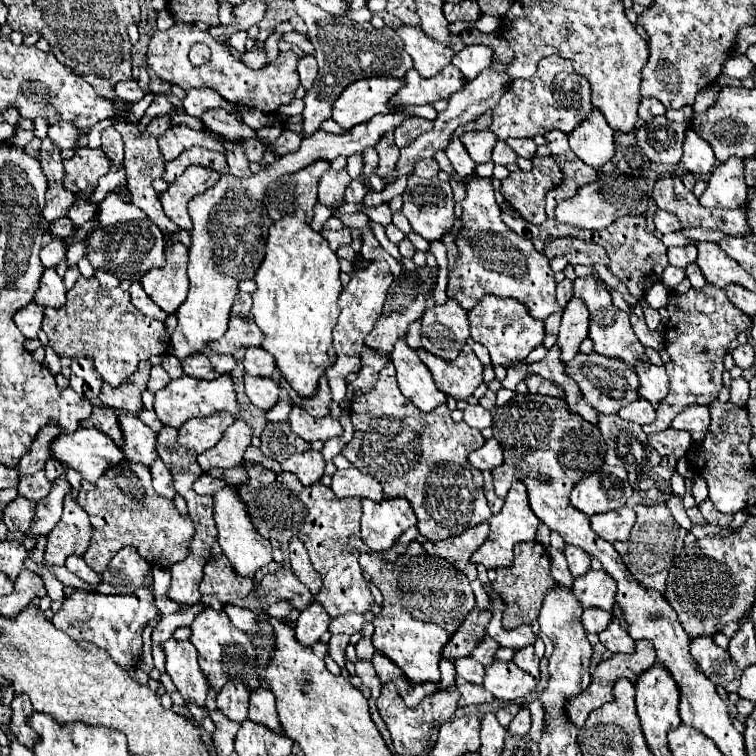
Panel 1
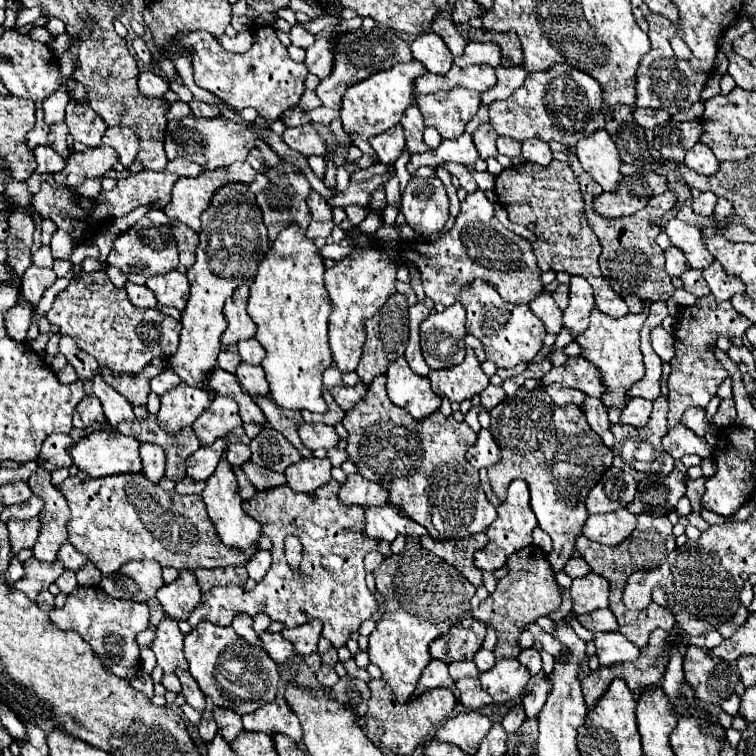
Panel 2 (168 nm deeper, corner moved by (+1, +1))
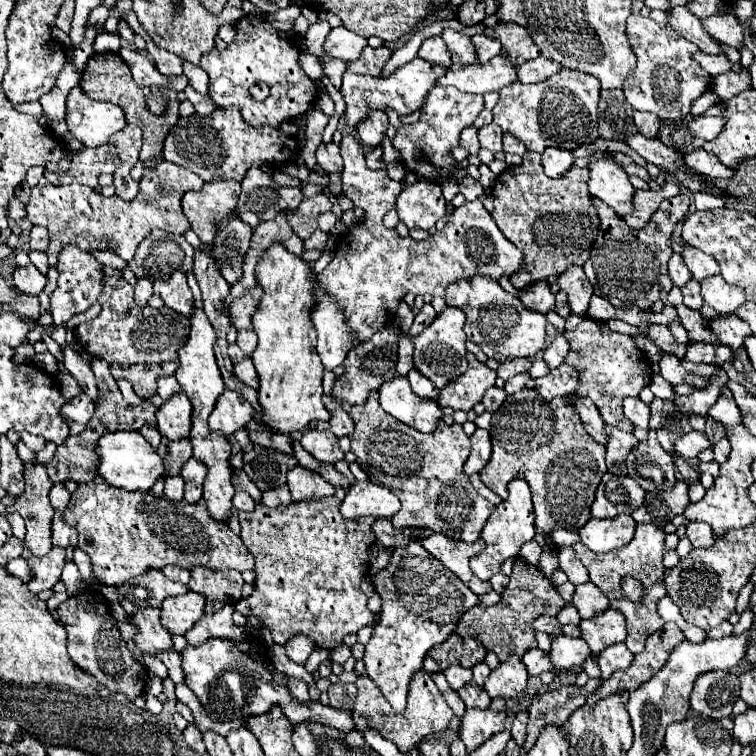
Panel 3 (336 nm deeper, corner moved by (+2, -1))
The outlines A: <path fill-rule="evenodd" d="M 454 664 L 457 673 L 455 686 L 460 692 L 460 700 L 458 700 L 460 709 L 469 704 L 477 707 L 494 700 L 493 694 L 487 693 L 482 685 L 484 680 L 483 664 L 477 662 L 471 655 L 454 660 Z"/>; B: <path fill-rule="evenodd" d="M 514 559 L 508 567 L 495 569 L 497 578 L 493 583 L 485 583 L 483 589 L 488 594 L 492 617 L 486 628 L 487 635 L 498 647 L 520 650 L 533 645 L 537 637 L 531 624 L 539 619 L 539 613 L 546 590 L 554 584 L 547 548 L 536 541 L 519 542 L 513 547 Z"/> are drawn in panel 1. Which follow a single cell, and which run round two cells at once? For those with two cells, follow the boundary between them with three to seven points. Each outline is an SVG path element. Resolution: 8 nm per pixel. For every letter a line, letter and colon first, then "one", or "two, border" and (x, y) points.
A: two, border (457, 676), (459, 675), (472, 683), (481, 685)
B: two, border (492, 583), (492, 588), (502, 600), (502, 626), (513, 628), (523, 624), (530, 625)

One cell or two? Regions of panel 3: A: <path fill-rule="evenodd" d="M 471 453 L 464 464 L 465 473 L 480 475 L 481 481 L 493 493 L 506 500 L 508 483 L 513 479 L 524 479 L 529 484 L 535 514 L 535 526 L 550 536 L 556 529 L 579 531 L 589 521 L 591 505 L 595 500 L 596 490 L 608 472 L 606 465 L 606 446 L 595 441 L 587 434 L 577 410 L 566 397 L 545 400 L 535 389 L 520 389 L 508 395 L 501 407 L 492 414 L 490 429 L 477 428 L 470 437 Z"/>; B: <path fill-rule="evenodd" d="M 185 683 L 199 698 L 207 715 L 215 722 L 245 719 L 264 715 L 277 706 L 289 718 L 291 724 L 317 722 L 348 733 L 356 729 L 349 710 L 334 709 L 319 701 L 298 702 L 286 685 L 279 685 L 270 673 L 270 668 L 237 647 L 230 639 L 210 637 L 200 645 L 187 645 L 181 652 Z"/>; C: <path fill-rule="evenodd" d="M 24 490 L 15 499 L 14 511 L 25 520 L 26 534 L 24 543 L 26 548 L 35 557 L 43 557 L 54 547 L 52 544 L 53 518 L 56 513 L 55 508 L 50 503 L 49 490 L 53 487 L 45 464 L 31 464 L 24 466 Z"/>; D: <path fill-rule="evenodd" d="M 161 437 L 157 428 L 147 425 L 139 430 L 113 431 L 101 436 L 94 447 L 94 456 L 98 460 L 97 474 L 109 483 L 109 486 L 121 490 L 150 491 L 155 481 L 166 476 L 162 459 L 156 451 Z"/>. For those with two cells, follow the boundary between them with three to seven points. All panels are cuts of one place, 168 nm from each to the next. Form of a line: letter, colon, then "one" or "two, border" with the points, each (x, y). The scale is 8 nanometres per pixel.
A: two, border (488, 430), (491, 441), (491, 454), (479, 473)
B: one
C: one
D: two, border (138, 430), (146, 440), (156, 449)

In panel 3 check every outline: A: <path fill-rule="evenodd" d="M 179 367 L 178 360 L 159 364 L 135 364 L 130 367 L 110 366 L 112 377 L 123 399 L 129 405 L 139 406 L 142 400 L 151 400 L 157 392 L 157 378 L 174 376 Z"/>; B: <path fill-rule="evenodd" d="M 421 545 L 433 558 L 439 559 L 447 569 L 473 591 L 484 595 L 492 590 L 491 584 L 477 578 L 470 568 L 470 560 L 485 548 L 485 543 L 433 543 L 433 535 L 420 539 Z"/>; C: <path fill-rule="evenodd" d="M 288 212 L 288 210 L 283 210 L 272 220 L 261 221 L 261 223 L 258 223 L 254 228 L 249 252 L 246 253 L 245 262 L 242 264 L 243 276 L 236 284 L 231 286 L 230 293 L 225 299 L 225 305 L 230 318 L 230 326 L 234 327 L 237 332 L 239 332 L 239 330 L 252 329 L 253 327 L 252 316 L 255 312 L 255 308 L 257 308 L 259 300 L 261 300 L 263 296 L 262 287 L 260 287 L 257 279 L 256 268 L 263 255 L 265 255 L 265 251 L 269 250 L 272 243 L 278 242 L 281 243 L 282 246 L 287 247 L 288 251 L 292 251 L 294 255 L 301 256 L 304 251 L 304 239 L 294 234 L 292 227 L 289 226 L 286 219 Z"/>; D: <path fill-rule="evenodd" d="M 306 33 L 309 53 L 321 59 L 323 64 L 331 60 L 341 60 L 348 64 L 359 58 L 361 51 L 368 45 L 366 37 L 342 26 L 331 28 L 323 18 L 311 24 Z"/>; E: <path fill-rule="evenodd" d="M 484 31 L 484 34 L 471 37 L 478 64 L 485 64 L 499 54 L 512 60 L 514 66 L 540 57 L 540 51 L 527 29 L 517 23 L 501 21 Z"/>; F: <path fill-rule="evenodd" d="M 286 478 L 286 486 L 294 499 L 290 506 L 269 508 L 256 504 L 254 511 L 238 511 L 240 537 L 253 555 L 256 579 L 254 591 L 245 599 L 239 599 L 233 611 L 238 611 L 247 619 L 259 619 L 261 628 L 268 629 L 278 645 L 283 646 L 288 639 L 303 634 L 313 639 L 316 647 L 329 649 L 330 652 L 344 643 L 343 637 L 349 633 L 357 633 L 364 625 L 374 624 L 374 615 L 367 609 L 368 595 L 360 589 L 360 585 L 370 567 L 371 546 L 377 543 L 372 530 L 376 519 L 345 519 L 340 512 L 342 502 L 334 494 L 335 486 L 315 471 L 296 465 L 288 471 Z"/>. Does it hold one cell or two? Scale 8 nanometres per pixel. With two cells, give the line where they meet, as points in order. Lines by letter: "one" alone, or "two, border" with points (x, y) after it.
A: two, border (116, 380), (127, 380), (142, 399)
B: one
C: two, border (258, 284), (237, 296), (227, 307)
D: two, border (332, 28), (326, 34), (322, 43), (321, 58)
E: two, border (484, 35), (495, 38), (500, 43), (500, 53)
F: two, border (333, 494), (314, 499), (294, 500)

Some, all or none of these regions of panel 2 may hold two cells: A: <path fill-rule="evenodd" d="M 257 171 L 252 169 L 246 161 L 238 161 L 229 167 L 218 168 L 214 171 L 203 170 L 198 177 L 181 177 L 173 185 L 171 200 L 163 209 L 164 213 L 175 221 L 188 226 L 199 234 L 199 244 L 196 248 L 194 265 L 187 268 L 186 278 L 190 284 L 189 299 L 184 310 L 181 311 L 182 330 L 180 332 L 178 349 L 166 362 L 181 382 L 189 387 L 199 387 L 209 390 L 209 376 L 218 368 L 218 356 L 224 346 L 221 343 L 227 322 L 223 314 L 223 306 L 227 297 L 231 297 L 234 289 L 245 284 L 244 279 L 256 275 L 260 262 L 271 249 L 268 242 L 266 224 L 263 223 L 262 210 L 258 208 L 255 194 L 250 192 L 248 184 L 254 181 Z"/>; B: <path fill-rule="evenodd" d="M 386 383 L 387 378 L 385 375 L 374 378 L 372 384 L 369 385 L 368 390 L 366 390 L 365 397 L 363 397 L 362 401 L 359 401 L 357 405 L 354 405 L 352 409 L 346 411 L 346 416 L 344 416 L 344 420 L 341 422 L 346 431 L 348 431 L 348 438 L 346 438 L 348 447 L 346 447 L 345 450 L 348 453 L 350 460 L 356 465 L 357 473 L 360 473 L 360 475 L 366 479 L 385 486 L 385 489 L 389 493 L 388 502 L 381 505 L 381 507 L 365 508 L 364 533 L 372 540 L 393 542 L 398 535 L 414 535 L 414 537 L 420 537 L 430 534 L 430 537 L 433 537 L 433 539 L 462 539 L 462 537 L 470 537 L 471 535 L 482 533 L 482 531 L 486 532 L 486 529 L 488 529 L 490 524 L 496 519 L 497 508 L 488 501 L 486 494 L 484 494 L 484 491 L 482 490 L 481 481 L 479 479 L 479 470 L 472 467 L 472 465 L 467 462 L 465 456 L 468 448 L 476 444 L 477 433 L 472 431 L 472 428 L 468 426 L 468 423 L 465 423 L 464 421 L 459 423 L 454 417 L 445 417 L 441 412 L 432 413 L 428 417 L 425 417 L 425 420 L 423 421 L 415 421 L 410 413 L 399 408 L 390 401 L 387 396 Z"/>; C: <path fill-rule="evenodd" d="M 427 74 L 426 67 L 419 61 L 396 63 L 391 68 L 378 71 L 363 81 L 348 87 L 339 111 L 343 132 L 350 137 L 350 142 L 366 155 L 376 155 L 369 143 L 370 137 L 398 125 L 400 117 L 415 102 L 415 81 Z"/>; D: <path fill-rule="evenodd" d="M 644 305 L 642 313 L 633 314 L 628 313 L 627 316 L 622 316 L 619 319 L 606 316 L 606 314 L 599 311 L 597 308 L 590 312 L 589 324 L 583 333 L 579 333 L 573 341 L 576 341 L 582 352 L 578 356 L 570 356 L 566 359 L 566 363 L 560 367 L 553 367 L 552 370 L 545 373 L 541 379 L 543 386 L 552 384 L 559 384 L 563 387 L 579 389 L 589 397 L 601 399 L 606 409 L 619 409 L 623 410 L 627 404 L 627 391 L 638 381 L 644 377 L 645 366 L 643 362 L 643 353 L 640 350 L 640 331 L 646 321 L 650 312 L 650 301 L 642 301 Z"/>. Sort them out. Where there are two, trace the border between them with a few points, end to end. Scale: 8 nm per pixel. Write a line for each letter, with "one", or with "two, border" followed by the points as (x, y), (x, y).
A: two, border (247, 185), (234, 182), (221, 187), (200, 215), (199, 233)
B: two, border (386, 502), (402, 515), (408, 516), (421, 524), (427, 533)
C: one
D: two, border (580, 356), (583, 356), (597, 370), (603, 388), (601, 398)

